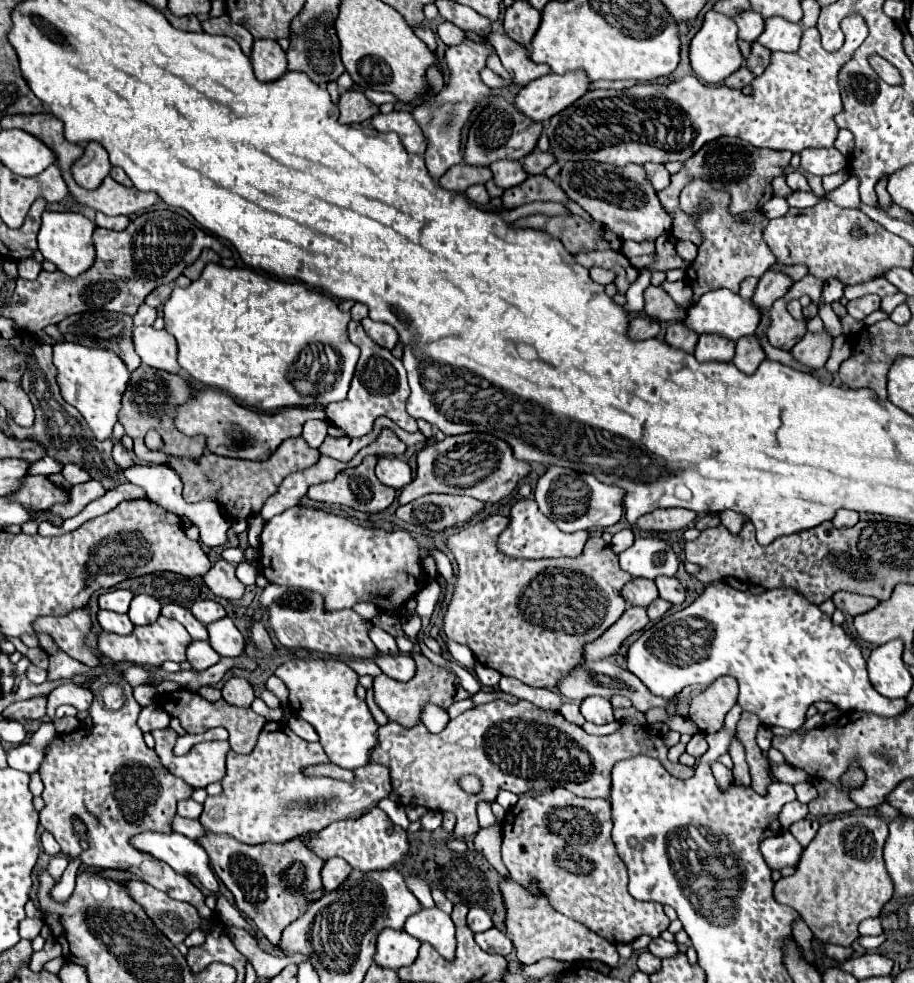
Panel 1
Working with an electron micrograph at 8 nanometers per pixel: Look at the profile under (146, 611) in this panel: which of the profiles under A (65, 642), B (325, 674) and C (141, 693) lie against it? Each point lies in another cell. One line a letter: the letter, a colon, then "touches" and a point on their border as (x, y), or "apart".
A: apart
B: apart
C: apart

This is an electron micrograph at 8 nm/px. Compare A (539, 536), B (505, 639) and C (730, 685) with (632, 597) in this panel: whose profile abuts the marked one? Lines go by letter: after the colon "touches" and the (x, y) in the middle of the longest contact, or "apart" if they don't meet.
A: apart
B: touches (621, 591)
C: apart

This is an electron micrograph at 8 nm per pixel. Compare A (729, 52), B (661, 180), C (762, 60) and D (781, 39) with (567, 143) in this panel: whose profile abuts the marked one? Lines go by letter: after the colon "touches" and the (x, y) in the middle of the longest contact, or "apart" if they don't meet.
A: touches (706, 83)
B: touches (654, 162)
C: touches (767, 67)
D: touches (796, 50)

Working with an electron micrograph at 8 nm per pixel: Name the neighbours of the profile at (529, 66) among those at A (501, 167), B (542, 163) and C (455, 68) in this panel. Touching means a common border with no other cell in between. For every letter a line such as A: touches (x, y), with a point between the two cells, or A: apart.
A: apart
B: apart
C: touches (490, 44)

